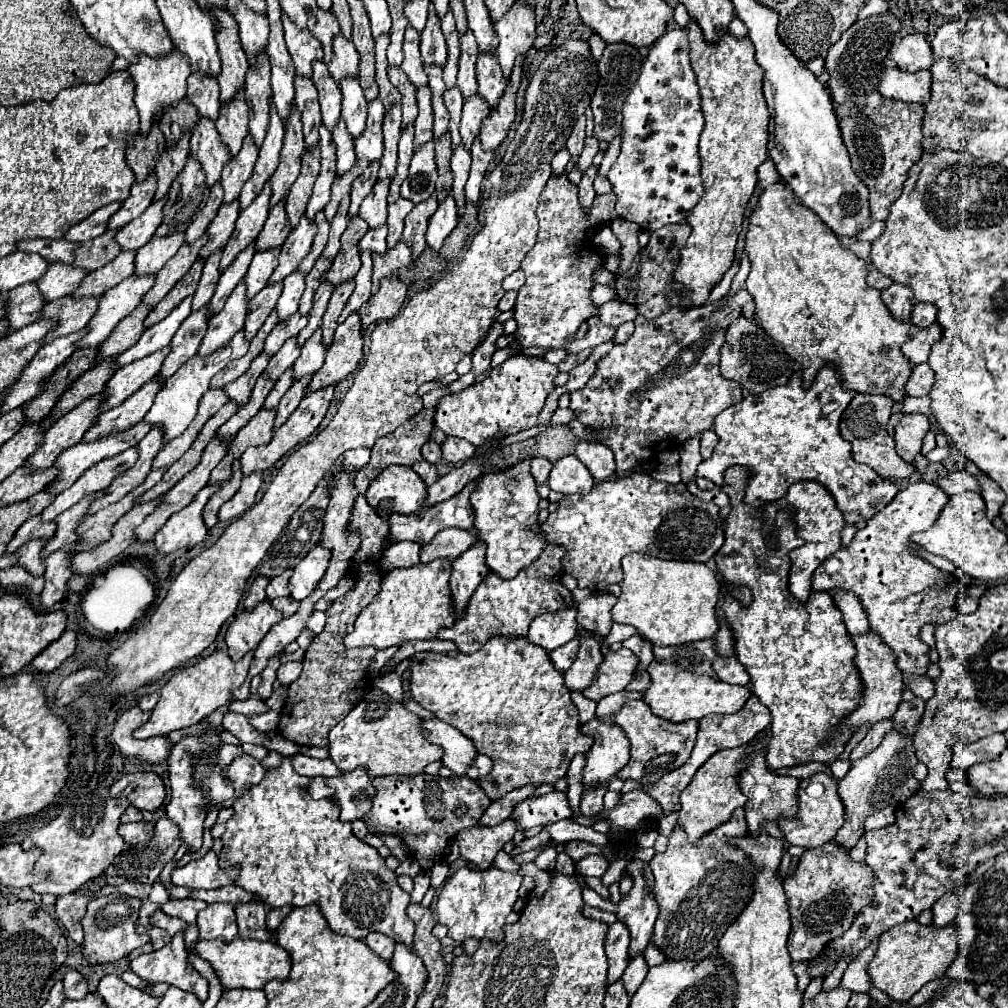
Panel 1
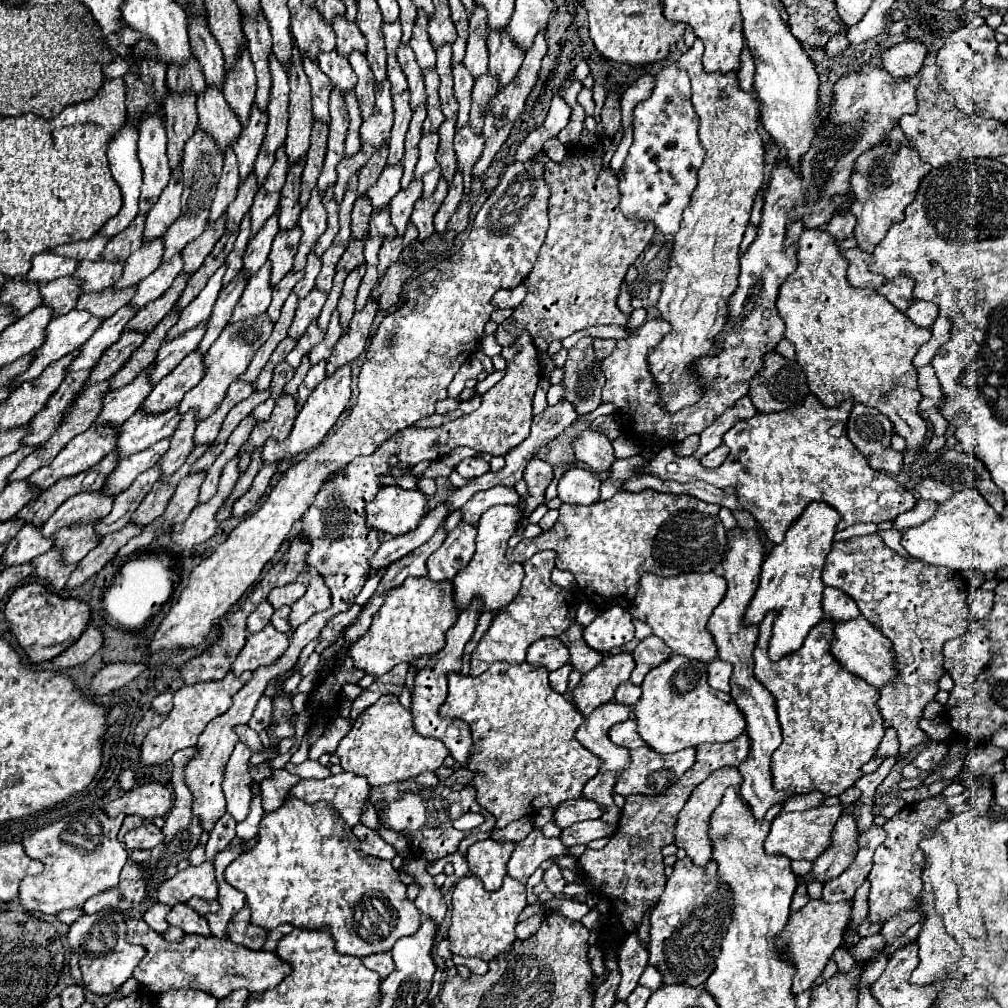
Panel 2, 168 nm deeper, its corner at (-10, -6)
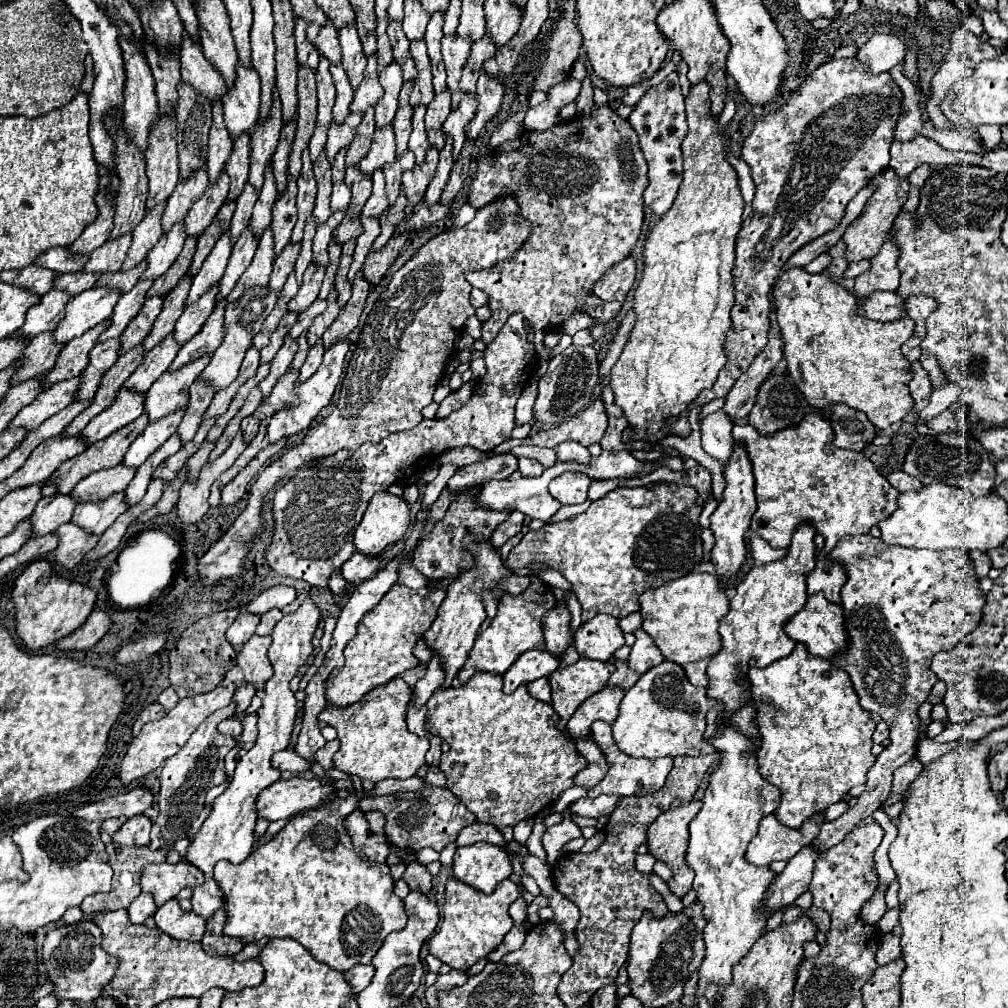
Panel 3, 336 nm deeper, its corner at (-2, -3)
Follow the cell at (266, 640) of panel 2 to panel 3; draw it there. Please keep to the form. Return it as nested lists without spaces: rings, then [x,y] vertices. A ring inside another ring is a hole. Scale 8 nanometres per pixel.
[[[253,636],[237,656],[237,664],[225,674],[223,684],[253,684],[257,692],[265,688],[265,682],[271,678],[271,664],[267,660],[267,648],[271,636]]]

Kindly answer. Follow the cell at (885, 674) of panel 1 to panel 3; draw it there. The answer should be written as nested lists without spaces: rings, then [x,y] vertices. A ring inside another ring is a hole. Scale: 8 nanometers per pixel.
[[[821,592],[809,596],[807,604],[791,620],[787,620],[785,632],[795,642],[805,644],[809,648],[809,652],[819,656],[819,658],[831,660],[835,654],[839,654],[841,650],[847,648],[847,632],[845,632],[845,626],[843,626],[843,610],[841,610],[841,606],[827,602]]]

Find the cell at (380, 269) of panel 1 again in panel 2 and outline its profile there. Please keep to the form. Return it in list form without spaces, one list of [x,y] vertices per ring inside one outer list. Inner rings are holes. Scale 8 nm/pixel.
[[[407,227],[407,233],[403,237],[395,237],[395,239],[383,239],[383,247],[379,251],[379,277],[385,275],[385,271],[389,269],[391,263],[401,261],[401,253],[405,247],[409,247],[413,241],[417,239],[417,231],[415,227]]]

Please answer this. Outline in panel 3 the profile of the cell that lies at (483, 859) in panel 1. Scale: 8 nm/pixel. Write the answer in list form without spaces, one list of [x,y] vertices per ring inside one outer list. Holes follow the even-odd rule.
[[[477,842],[461,846],[455,852],[453,876],[483,894],[491,894],[495,886],[513,874],[511,858],[499,846]]]

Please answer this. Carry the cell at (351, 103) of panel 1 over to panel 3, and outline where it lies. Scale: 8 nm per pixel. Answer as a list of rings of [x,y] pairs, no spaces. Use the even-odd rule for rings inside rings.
[[[347,26],[339,30],[339,40],[341,40],[341,50],[343,50],[343,68],[351,80],[351,86],[357,88],[363,80],[363,68],[367,64],[367,58],[361,48],[361,40],[357,36],[355,26]]]

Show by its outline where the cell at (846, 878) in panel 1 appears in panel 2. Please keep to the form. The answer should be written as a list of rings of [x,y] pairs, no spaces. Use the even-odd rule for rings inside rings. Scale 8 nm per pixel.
[[[811,899],[803,909],[791,913],[789,923],[781,931],[781,941],[787,943],[787,951],[791,953],[791,959],[795,961],[797,973],[793,977],[793,993],[805,991],[825,969],[827,961],[831,959],[833,951],[843,943],[843,933],[849,927],[853,909],[851,901],[839,901],[839,903],[827,903],[825,899]]]

